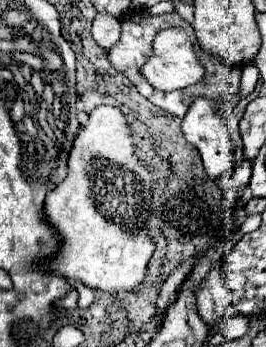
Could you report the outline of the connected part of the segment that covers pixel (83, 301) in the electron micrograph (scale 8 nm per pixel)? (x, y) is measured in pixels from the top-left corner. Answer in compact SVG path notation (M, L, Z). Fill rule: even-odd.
M75 283L75 289L79 293L79 307L89 307L93 303L93 297L95 297L95 291L83 283Z

